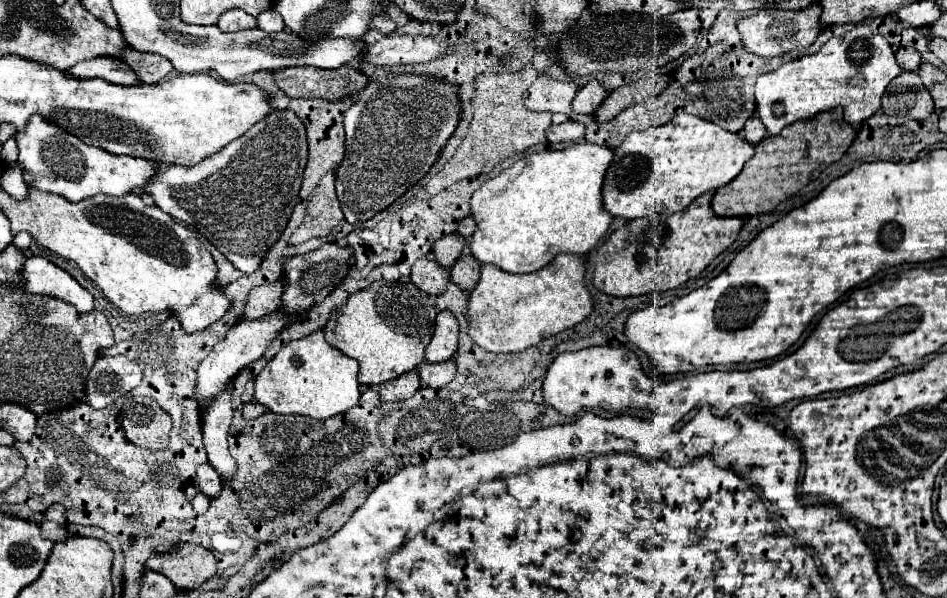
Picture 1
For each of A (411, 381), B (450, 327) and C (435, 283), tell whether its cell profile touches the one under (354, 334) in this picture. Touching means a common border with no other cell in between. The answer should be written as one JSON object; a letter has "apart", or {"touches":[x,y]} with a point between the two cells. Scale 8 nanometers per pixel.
{"A":{"touches":[398,376]},"B":{"touches":[431,336]},"C":{"touches":[421,289]}}

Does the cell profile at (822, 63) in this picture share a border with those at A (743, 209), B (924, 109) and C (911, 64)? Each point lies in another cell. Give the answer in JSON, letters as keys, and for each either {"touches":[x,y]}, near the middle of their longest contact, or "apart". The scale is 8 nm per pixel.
{"A":{"touches":[816,116]},"B":{"touches":[887,87]},"C":{"touches":[899,65]}}

